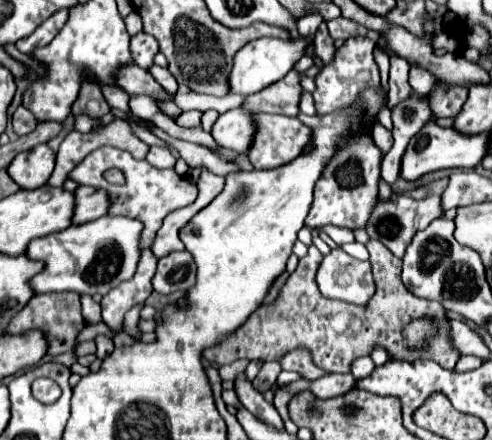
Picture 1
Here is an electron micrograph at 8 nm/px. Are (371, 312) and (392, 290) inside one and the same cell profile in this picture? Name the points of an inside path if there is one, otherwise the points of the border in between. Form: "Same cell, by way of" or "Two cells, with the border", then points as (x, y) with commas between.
Same cell, by way of (372, 312)

